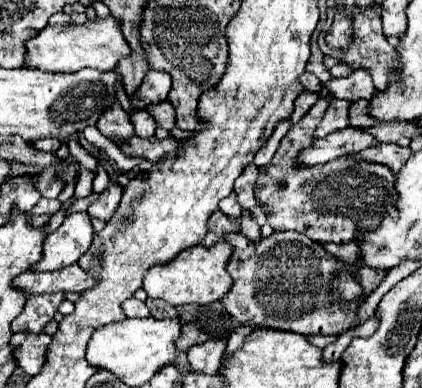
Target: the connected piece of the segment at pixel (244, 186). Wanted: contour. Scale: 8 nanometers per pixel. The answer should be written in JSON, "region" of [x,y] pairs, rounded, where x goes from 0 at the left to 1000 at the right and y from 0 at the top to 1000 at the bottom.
{"region":[[[590,425],[590,436],[581,436],[581,446],[571,446],[571,456],[562,456],[562,466],[557,466],[557,497],[562,497],[566,528],[576,539],[600,539],[600,534],[618,528],[604,513],[604,497],[600,497],[600,482],[604,482],[604,466],[609,466],[609,446],[614,446],[614,430],[609,425]]]}

